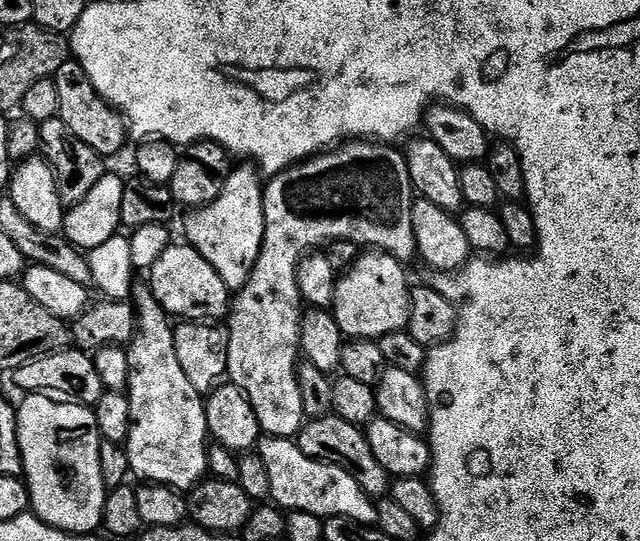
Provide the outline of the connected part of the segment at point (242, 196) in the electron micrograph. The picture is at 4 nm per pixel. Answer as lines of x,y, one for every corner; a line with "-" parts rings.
247,163
240,165
243,165
240,169
239,166
232,168
221,195
213,199
213,203
202,205
200,209
186,214
186,244
192,245
207,260
231,291
238,291
245,287
257,263
257,255
261,251
265,231
263,214
265,185
262,180
259,182
260,170

